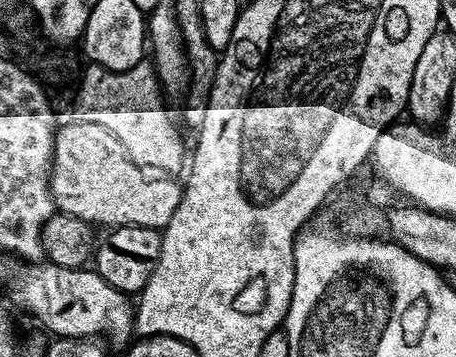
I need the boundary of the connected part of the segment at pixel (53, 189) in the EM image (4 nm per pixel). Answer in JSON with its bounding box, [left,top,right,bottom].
[50,122,183,229]

